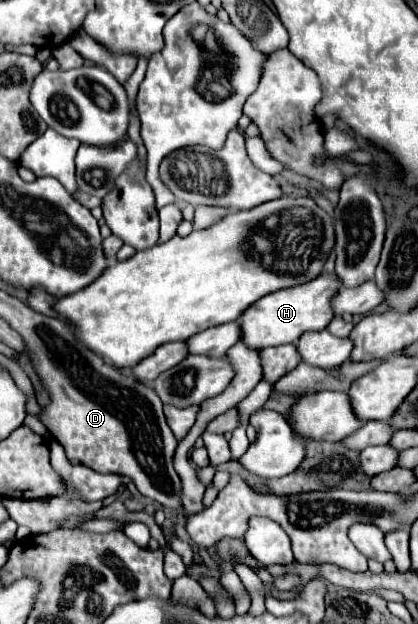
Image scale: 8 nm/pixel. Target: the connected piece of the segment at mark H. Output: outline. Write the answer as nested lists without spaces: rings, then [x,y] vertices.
[[[322,274],[312,282],[306,282],[302,286],[286,288],[280,292],[272,292],[252,306],[248,306],[242,316],[238,318],[242,336],[240,342],[244,342],[252,350],[262,350],[268,346],[282,346],[282,344],[294,344],[304,332],[310,330],[324,330],[328,322],[332,320],[330,310],[330,298],[334,296],[334,290],[338,290],[340,284],[334,274]]]

